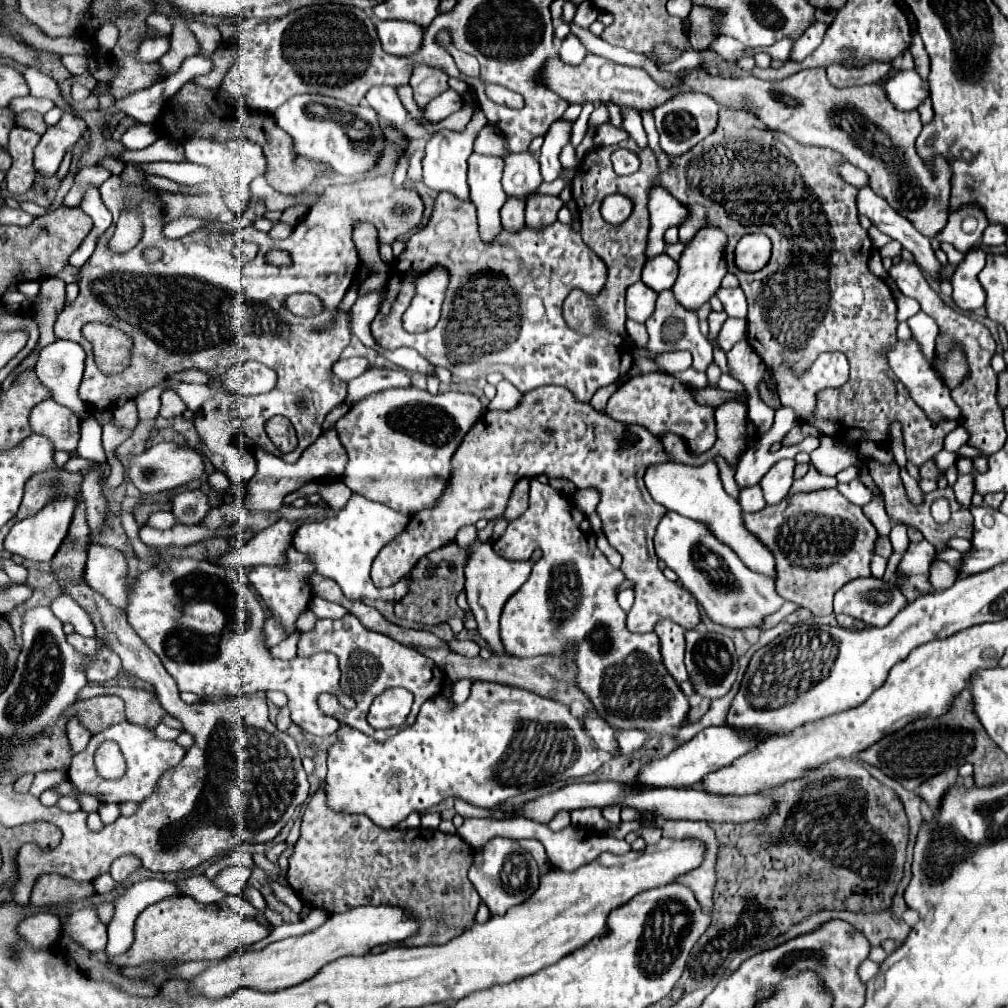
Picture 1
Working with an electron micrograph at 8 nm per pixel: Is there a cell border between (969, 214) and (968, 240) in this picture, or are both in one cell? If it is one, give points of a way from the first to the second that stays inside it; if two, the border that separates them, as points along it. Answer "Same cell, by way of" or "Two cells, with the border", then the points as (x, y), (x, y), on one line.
Same cell, by way of (957, 219), (958, 233)

